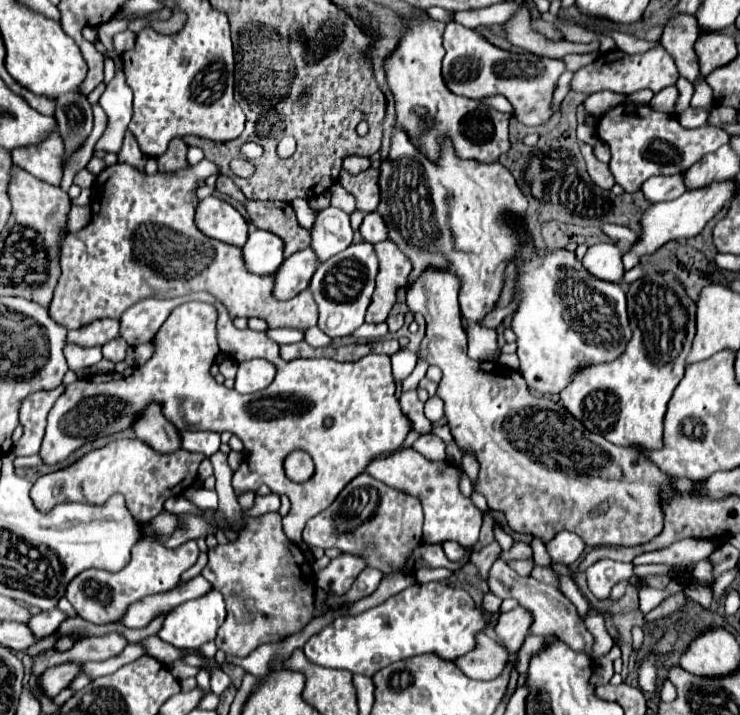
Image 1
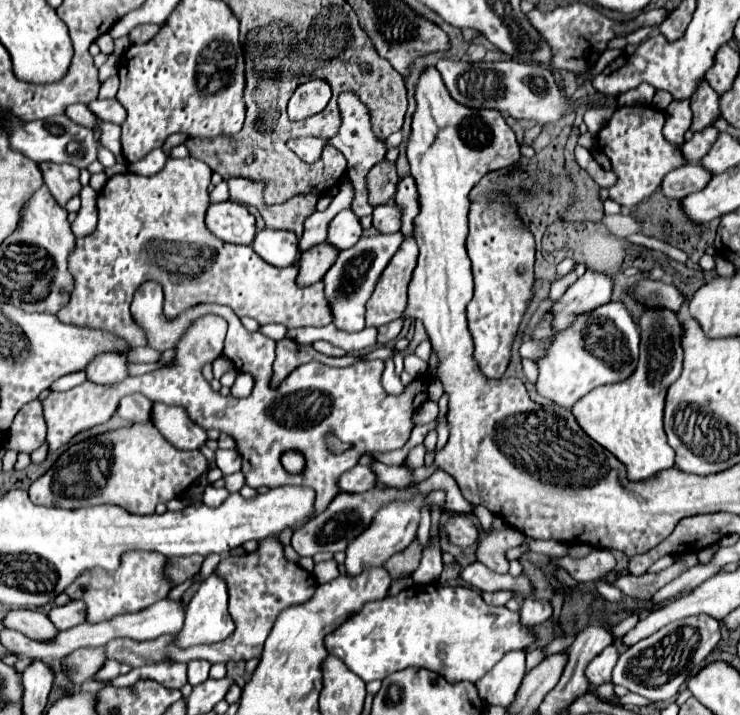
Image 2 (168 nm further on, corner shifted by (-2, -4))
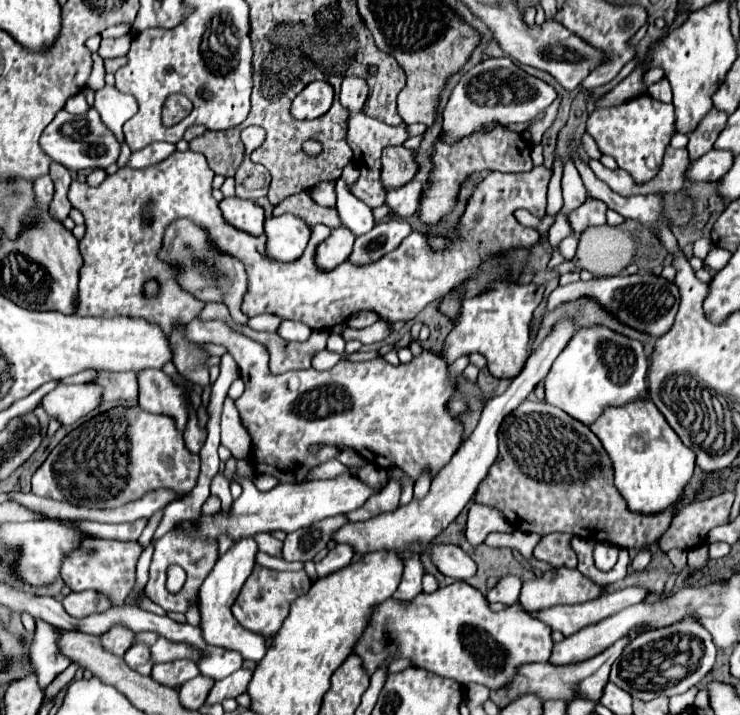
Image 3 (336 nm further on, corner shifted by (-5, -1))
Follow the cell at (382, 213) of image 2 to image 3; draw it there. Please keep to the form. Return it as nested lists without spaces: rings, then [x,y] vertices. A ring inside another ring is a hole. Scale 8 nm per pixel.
[[[410,181],[404,187],[392,189],[388,193],[386,203],[390,205],[390,209],[392,209],[394,215],[406,219],[406,217],[410,217],[412,213],[418,211],[422,191],[424,191],[424,181]]]

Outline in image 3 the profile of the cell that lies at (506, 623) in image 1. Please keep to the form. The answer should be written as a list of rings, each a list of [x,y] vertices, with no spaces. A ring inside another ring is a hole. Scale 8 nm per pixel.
[[[558,567],[542,573],[536,579],[524,581],[520,603],[528,611],[540,611],[554,605],[576,605],[598,599],[606,591],[606,585],[594,583],[578,569]]]

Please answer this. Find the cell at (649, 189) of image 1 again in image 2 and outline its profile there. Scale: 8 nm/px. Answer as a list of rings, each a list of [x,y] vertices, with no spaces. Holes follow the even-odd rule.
[[[689,162],[689,166],[683,166],[679,170],[671,170],[661,184],[661,192],[667,198],[675,198],[681,200],[687,194],[699,192],[703,190],[703,186],[711,180],[711,174],[705,174],[705,170],[701,170],[701,164],[697,162]]]

